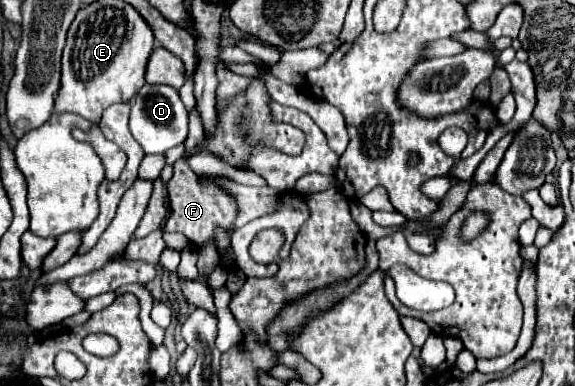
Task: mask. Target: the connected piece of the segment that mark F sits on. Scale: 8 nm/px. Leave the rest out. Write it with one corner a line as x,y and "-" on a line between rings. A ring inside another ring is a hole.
184,152
184,156
180,160
176,160
174,164
174,176
168,180
168,194
170,194
170,218
164,226
164,232
182,232
190,244
196,244
196,248
206,246
208,242
214,242
216,250
220,250
218,240
214,236
216,228
222,228
224,232
232,234
234,232
234,222
238,216
238,204
234,202
234,198
222,190
216,184
216,176
210,176
206,184
202,184
198,180
198,176
192,172
192,168
188,166
188,158
194,152

